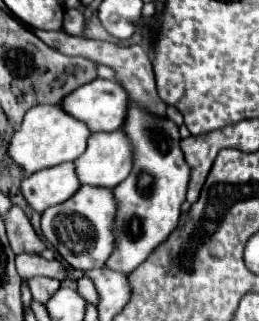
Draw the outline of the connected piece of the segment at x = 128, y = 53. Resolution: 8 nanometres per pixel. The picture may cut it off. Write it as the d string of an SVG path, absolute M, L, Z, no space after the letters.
M33 29L33 33L42 39L48 47L64 53L64 55L78 55L84 59L90 59L98 65L108 65L114 69L116 73L116 81L128 91L128 95L138 101L144 109L150 109L150 113L158 113L158 115L166 115L166 103L158 97L156 93L156 81L154 81L154 73L152 73L152 63L148 59L148 53L142 45L130 45L130 47L120 47L116 43L108 43L108 41L96 41L96 39L86 39L86 37L74 37L68 35L64 31L42 31Z

